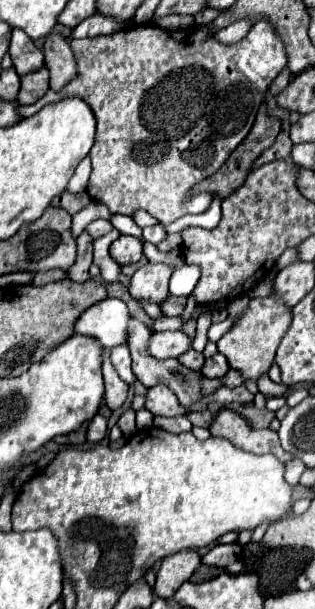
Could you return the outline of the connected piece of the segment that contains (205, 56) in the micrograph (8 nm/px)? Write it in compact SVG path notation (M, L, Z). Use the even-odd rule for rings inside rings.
M264 20L256 22L244 40L230 46L216 42L200 26L170 32L154 24L122 28L110 36L70 40L70 46L78 64L76 76L62 90L48 90L34 104L18 104L16 112L20 118L26 118L42 110L44 104L66 96L82 98L98 120L96 142L90 150L92 174L86 192L92 200L106 204L112 214L132 216L134 210L146 210L160 224L170 224L184 214L202 214L208 210L212 196L202 192L186 200L188 190L212 176L246 138L268 86L286 66L284 44Z

